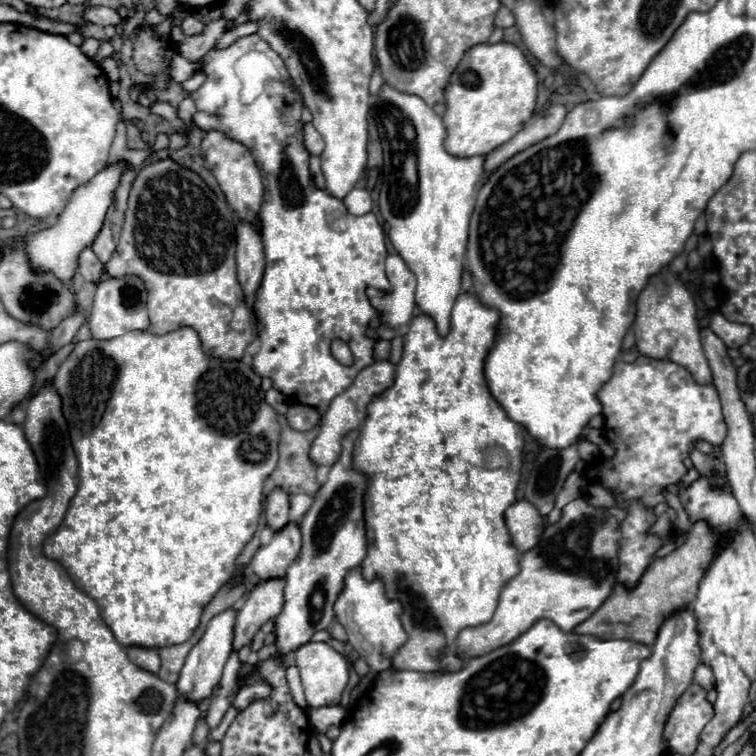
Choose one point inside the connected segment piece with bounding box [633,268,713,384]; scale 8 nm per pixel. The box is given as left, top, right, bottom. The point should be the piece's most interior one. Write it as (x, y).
(666, 328)

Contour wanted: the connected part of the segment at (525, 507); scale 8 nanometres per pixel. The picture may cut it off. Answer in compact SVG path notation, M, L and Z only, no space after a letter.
M517 500L513 506L509 506L505 512L505 522L519 552L529 552L535 548L545 530L541 514L531 504L527 504L527 500Z

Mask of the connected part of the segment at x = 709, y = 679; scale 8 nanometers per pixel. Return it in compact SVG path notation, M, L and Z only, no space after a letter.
M699 664L699 668L695 670L695 678L693 678L699 686L703 686L705 690L711 690L715 686L715 676L711 672L711 668L707 664Z

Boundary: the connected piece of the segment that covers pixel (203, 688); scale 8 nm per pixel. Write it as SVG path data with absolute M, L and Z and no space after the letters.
M227 608L223 612L219 612L207 626L203 638L199 640L199 644L189 652L183 672L177 680L177 688L179 694L189 694L195 700L203 700L205 696L209 696L211 688L221 680L223 674L223 666L233 650L233 638L235 638L235 618L237 618L237 610L235 608Z

